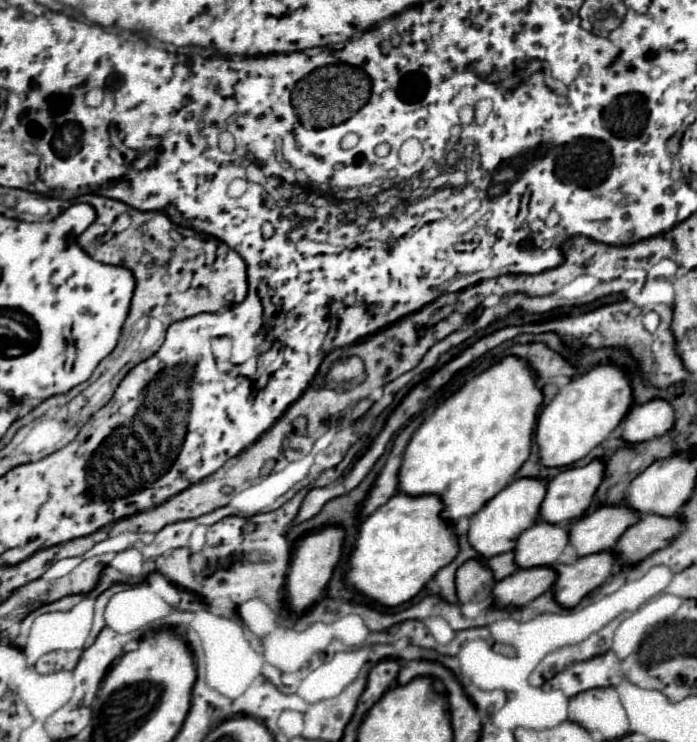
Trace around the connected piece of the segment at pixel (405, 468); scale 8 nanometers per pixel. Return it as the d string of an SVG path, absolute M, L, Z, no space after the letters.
M507 356L493 364L483 374L469 380L451 398L447 398L413 434L403 454L403 466L399 470L399 492L407 496L437 496L445 506L441 510L441 518L447 524L457 524L457 520L463 516L473 516L487 504L487 500L513 482L513 476L529 458L541 402L541 388L535 382L533 370L523 360Z

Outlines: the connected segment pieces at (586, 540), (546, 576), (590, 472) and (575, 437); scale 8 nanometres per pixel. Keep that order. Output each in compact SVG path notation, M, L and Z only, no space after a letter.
M601 506L569 526L569 544L577 556L589 556L611 550L619 536L639 520L629 506Z
M545 566L531 570L515 570L515 574L499 580L493 586L493 602L501 608L521 608L537 596L541 596L543 592L547 592L553 586L555 578L557 574Z
M593 460L587 466L581 468L567 468L563 472L559 472L553 480L547 482L547 494L545 500L541 504L539 516L543 522L551 522L551 524L563 524L565 520L573 520L583 516L583 512L589 508L595 490L599 488L603 480L603 462L601 460Z
M613 364L595 366L581 378L571 380L539 414L535 440L539 446L541 464L547 468L563 468L585 458L621 424L629 408L631 408L629 380L625 378L625 372Z

